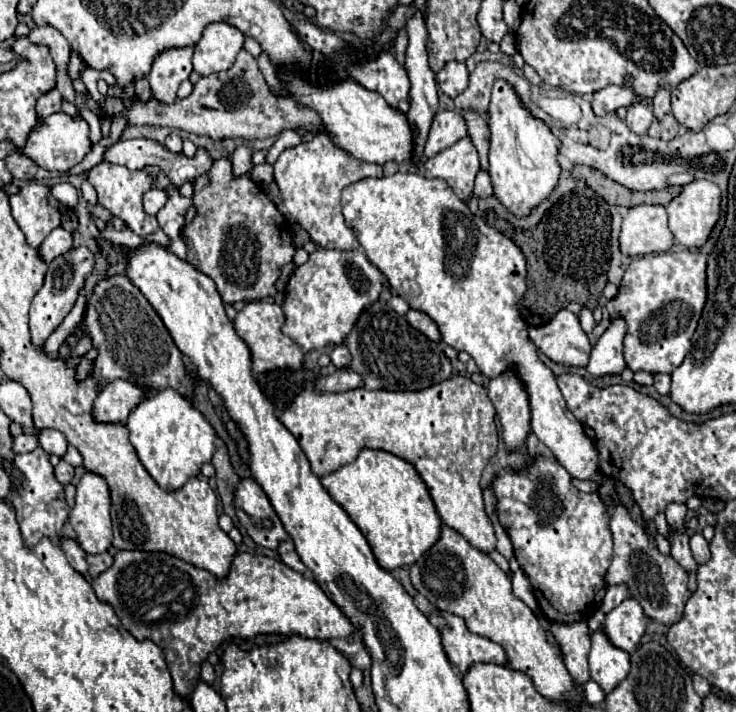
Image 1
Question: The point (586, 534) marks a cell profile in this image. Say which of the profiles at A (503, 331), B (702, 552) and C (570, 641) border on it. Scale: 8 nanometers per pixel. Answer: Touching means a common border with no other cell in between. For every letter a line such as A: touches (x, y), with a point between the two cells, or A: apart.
A: touches (563, 468)
B: apart
C: touches (569, 622)

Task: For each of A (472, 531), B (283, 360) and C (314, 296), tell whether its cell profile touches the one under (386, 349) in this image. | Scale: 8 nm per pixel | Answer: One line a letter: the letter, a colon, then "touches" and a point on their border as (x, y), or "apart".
A: touches (406, 390)
B: apart
C: touches (357, 319)

